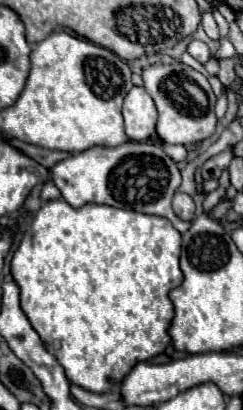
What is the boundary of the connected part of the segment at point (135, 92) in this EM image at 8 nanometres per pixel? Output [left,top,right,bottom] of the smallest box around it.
[122,86,156,140]

